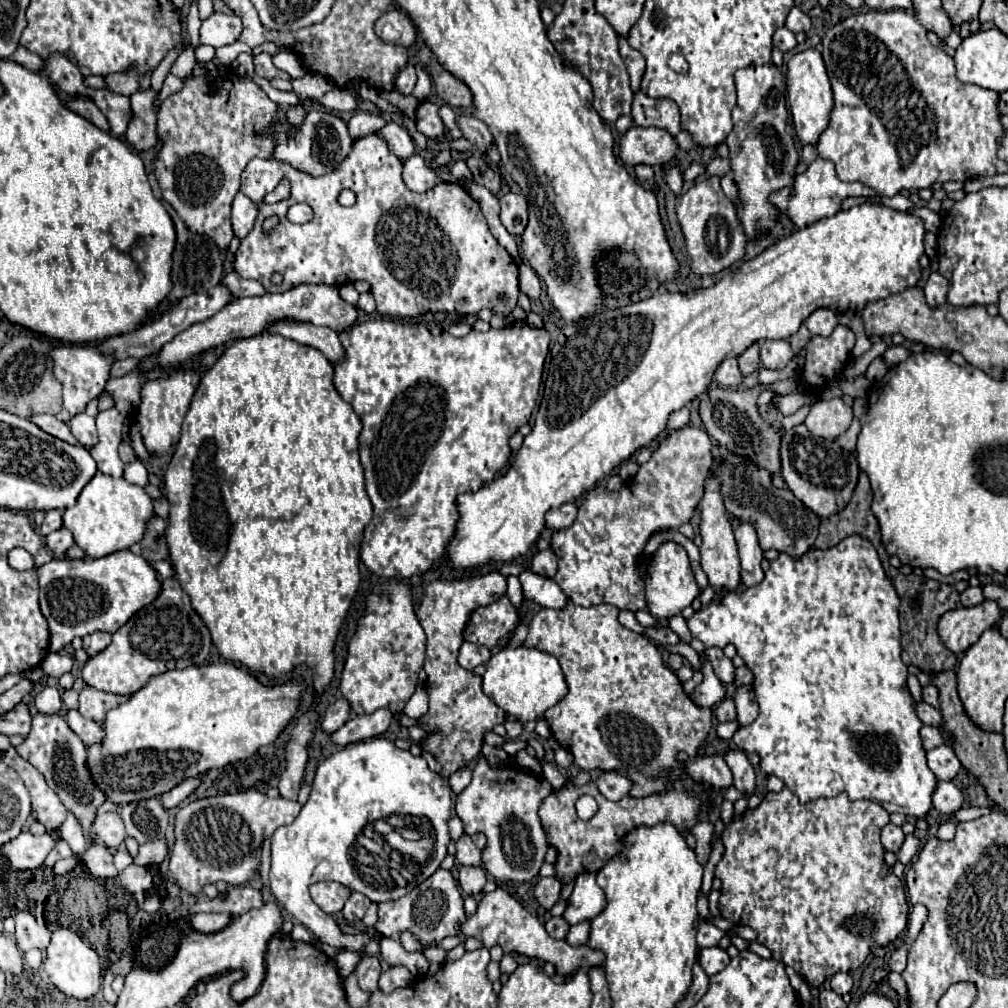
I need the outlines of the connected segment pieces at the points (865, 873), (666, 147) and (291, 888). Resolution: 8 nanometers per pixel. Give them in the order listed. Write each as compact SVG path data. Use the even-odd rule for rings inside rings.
M783 788L781 792L767 792L757 808L753 808L753 810L747 808L743 814L733 814L733 820L729 824L725 824L725 830L723 830L725 852L715 868L715 876L723 884L721 896L719 896L721 916L735 924L751 926L757 932L757 940L771 950L771 956L775 960L783 960L787 966L791 966L813 988L821 988L823 982L837 972L849 972L849 970L859 968L865 962L865 958L871 954L873 948L887 946L891 940L895 940L907 928L907 914L909 914L907 896L905 896L901 880L885 864L885 860L883 860L885 848L879 842L881 830L887 824L889 824L889 814L871 800L851 802L851 800L847 800L847 796L835 796L835 798L819 798L819 800L801 804L799 798L795 796L795 792L791 792L789 788Z
M631 126L619 142L619 158L627 166L647 164L663 166L673 160L677 152L677 142L671 134L661 128L641 128Z
M373 738L349 744L341 752L329 756L317 768L311 796L303 806L301 814L291 824L277 828L271 836L269 890L273 898L299 924L307 926L321 942L347 950L365 948L367 936L343 934L337 922L331 920L317 904L313 904L309 896L309 886L321 880L335 880L349 890L365 894L367 898L371 898L371 902L399 900L431 876L447 854L447 844L451 840L447 832L447 822L451 818L453 804L451 794L453 790L449 782L443 780L439 774L431 772L425 758L411 756L407 750L399 750L389 740ZM391 814L407 814L431 820L435 844L441 844L441 858L435 850L435 858L425 860L423 872L421 868L417 868L415 872L405 872L405 876L401 878L393 878L393 870L385 866L381 866L383 870L379 870L379 866L373 870L353 866L351 860L347 860L347 848L355 842L355 836L367 824Z

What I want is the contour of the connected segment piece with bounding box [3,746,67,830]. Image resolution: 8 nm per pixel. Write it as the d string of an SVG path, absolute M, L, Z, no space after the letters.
M13 746L5 752L3 760L7 766L15 768L15 772L19 772L19 776L23 778L23 782L31 794L31 804L33 804L33 812L35 812L37 820L41 824L45 824L47 830L57 830L67 816L67 808L59 800L59 796L47 786L47 782L43 780L43 774L37 768L33 768L27 760L23 760L15 752Z

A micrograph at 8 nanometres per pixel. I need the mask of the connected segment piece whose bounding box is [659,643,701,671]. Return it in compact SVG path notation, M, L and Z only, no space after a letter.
M679 643L675 646L669 646L669 644L659 644L659 646L661 646L663 650L667 650L667 652L681 654L681 656L690 662L694 671L701 670L699 655L695 652L695 650L693 650L693 648L691 648L689 644Z

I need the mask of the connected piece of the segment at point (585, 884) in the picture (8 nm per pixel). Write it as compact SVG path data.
M579 874L573 892L567 900L563 918L569 924L579 924L579 920L593 920L605 908L603 890L595 882L595 874Z

